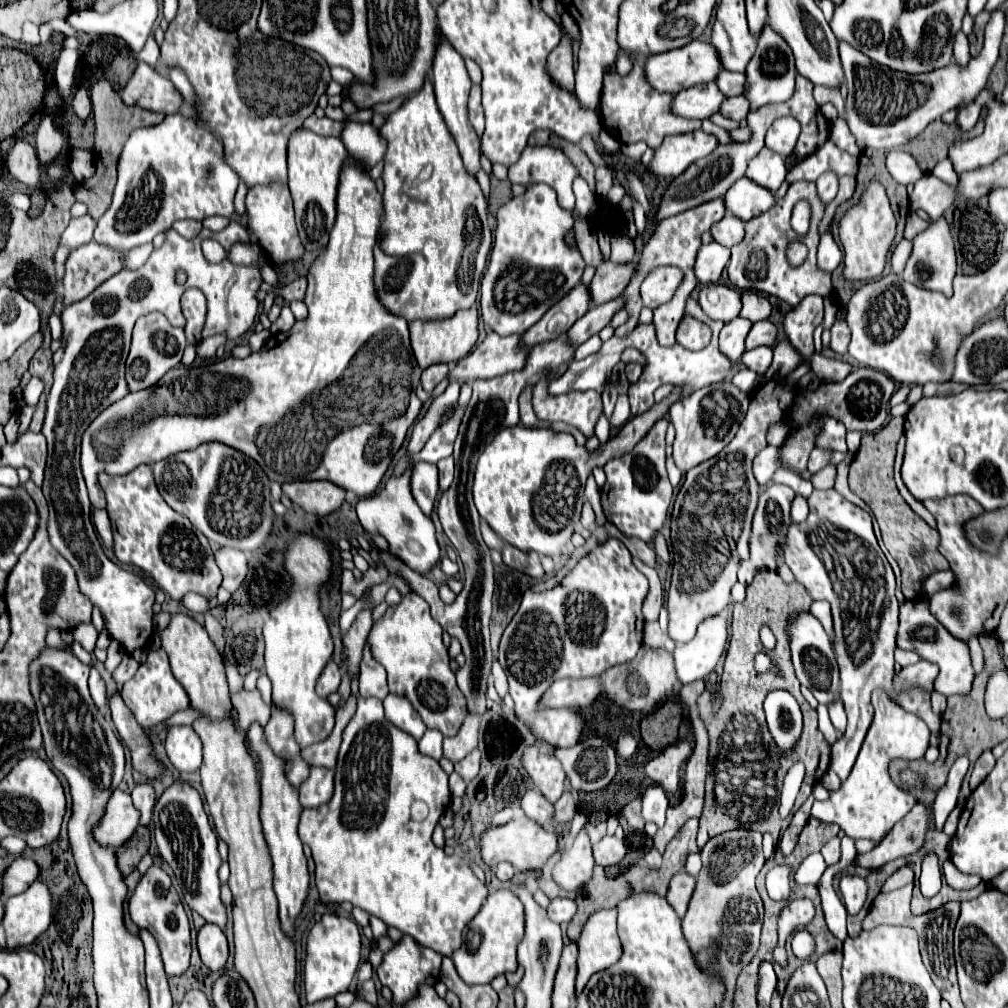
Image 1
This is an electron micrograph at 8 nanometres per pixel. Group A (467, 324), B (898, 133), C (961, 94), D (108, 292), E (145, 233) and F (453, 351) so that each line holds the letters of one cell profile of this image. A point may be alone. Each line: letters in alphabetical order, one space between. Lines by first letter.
A F
B C
D
E

